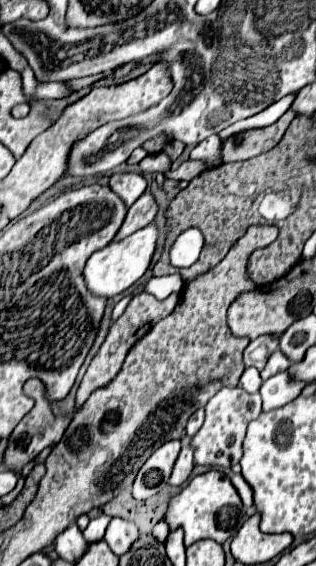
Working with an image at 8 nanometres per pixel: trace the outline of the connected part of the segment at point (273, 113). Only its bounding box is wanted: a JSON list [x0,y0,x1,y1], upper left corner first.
[219,93,295,141]

